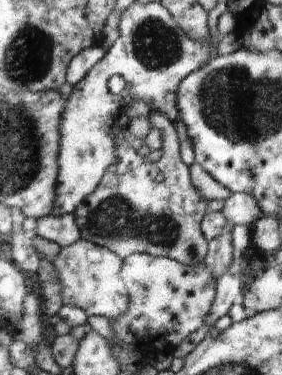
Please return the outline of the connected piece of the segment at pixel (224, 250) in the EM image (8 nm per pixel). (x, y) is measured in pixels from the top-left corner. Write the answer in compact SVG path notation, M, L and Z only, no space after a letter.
M227 221L220 235L207 243L207 254L203 261L216 281L223 273L226 273L235 255L231 242L231 229L233 227Z

